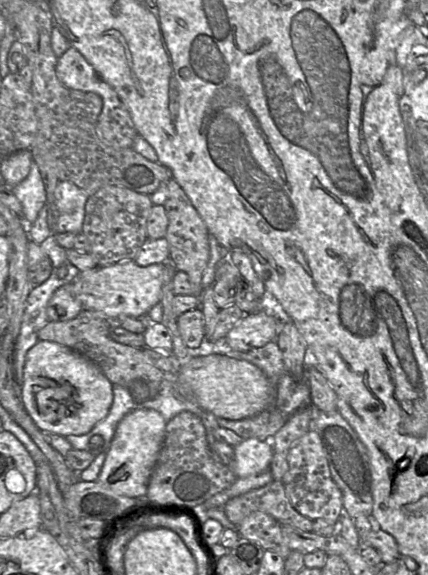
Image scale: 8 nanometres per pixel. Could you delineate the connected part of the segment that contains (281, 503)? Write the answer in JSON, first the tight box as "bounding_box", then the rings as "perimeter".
{"bounding_box":[224,481,313,532],"perimeter":[[[272,481],[258,489],[231,498],[224,505],[227,518],[234,524],[240,523],[256,511],[274,518],[279,524],[287,524],[304,532],[311,532],[313,521],[291,505],[282,481]]]}

